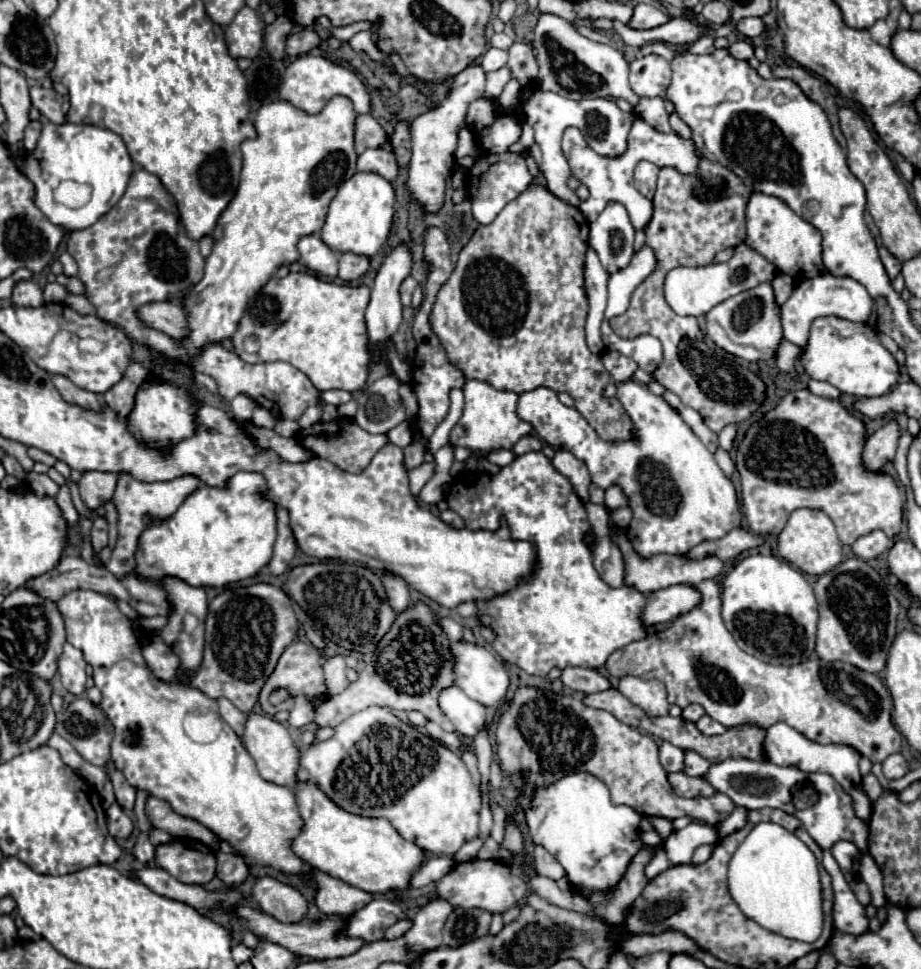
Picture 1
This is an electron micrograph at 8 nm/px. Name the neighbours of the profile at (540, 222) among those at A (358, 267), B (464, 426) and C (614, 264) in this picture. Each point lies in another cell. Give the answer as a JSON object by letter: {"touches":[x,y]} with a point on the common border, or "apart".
{"A":"apart","B":{"touches":[493,386]},"C":{"touches":[588,234]}}

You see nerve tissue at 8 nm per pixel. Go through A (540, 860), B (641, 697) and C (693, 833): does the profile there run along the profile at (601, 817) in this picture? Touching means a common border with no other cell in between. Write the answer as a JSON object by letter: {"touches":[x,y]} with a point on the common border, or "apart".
{"A":{"touches":[553,856]},"B":"apart","C":{"touches":[666,854]}}

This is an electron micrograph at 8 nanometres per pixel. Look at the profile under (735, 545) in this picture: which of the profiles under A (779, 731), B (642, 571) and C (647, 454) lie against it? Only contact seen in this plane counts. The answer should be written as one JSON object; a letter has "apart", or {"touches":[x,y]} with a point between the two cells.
{"A":"apart","B":{"touches":[705,557]},"C":{"touches":[713,540]}}

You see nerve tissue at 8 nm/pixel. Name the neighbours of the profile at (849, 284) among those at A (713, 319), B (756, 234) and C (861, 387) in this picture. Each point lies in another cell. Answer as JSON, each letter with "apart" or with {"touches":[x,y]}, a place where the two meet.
{"A":{"touches":[781,323]},"B":{"touches":[810,278]},"C":{"touches":[830,316]}}

